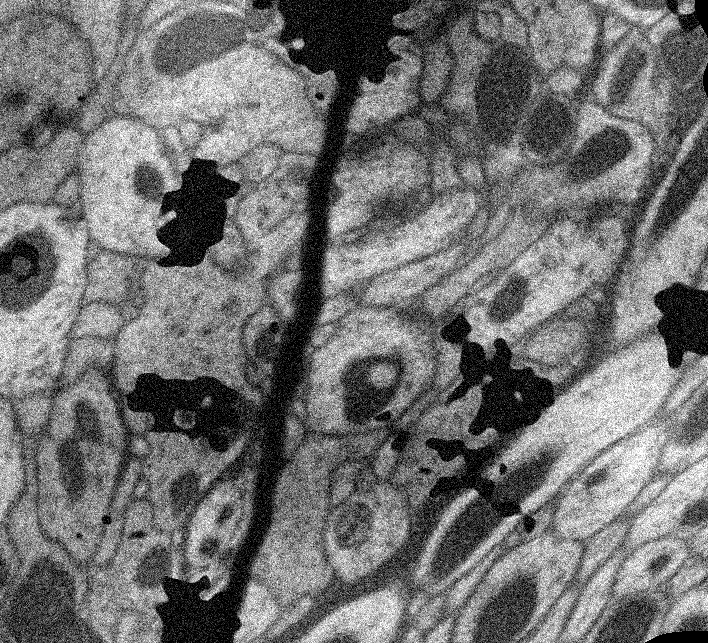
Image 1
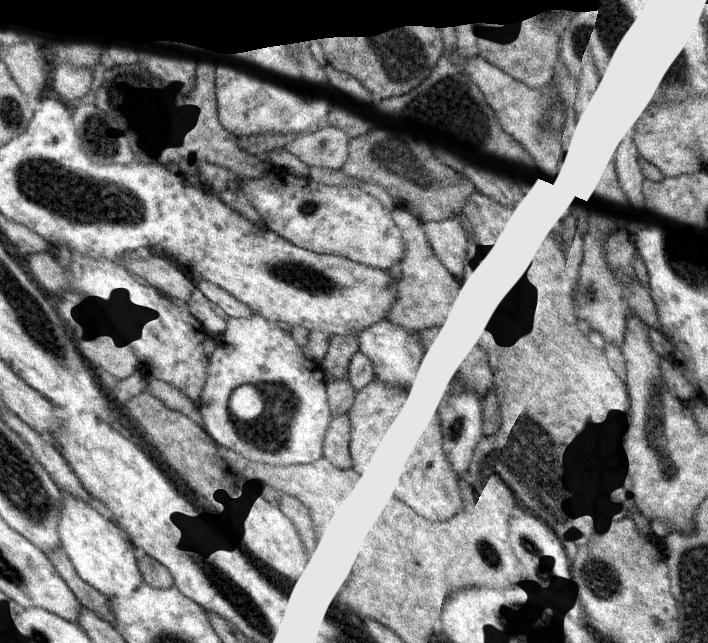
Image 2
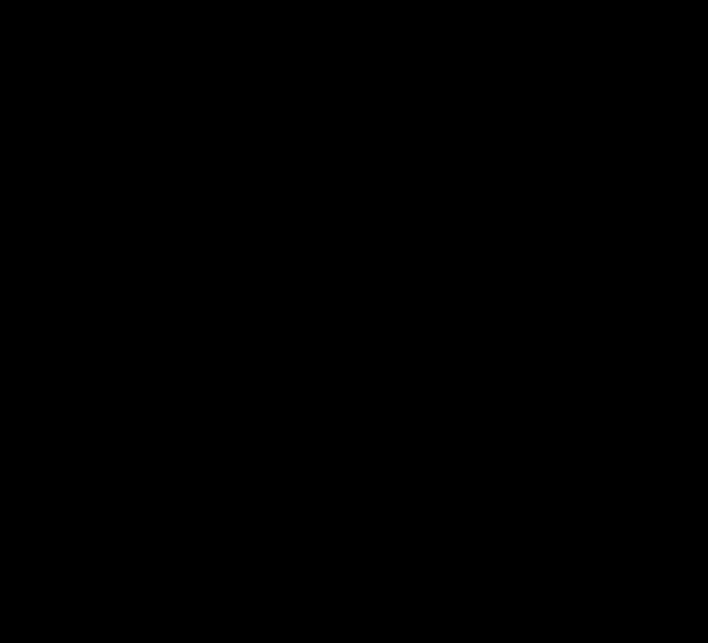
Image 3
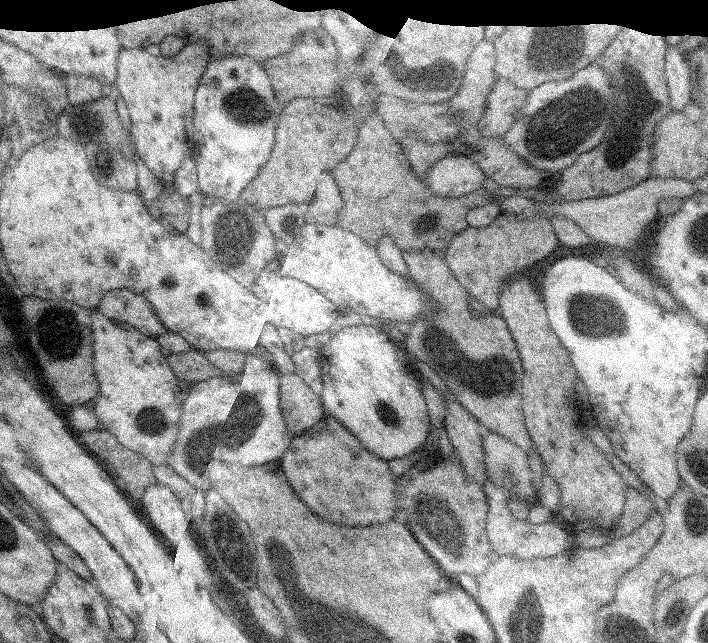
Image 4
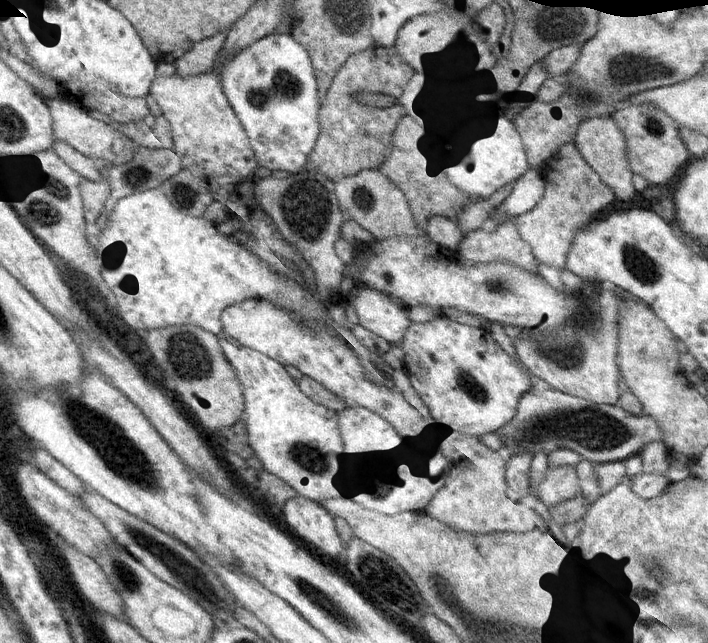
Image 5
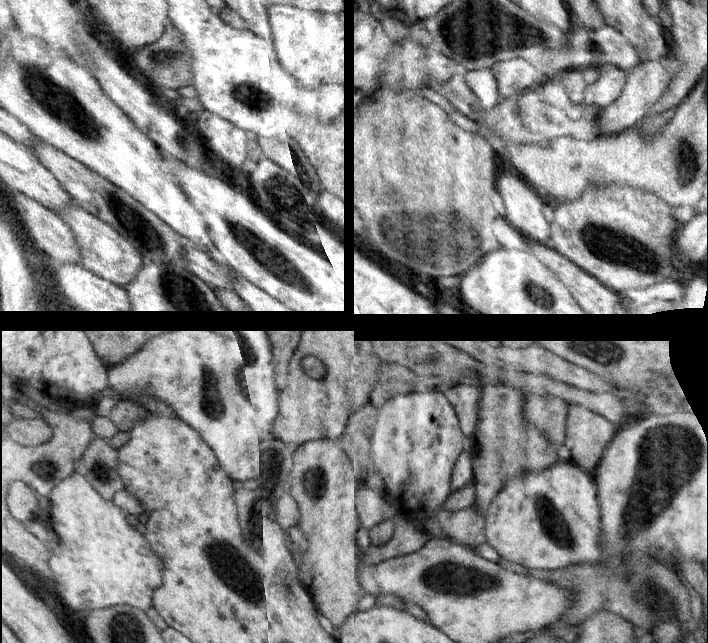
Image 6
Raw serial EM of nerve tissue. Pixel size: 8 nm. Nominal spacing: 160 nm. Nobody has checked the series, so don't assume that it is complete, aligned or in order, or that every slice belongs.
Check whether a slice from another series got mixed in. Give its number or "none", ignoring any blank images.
none

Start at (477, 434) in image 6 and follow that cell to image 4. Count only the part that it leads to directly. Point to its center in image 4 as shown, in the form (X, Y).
(483, 258)

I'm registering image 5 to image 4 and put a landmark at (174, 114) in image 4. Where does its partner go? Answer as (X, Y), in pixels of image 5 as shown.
(211, 114)

